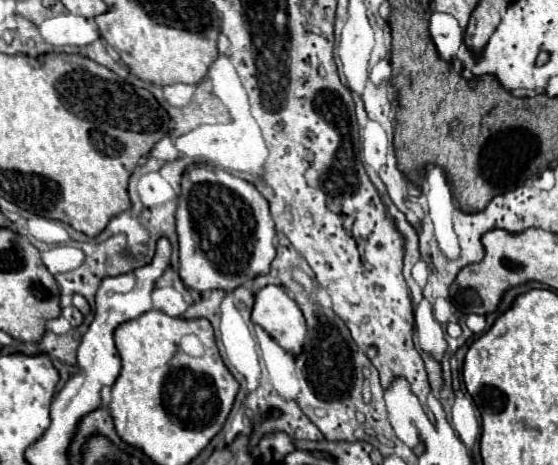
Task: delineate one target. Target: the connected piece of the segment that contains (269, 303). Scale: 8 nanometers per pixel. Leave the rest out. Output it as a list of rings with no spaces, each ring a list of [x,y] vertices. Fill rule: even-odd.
[[[264,286],[254,294],[252,322],[274,336],[280,346],[292,354],[302,350],[306,338],[306,320],[300,306],[282,286]]]

